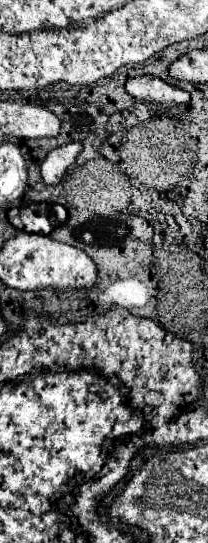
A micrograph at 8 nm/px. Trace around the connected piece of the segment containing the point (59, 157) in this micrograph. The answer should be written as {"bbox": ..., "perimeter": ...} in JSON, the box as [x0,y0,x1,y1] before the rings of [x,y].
{"bbox":[40,142,82,184],"perimeter":[[[70,142],[66,146],[60,146],[60,148],[54,148],[52,152],[48,152],[48,156],[40,164],[40,174],[42,174],[44,182],[58,184],[62,180],[64,172],[68,170],[68,166],[74,164],[80,150],[82,150],[80,142]]]}

